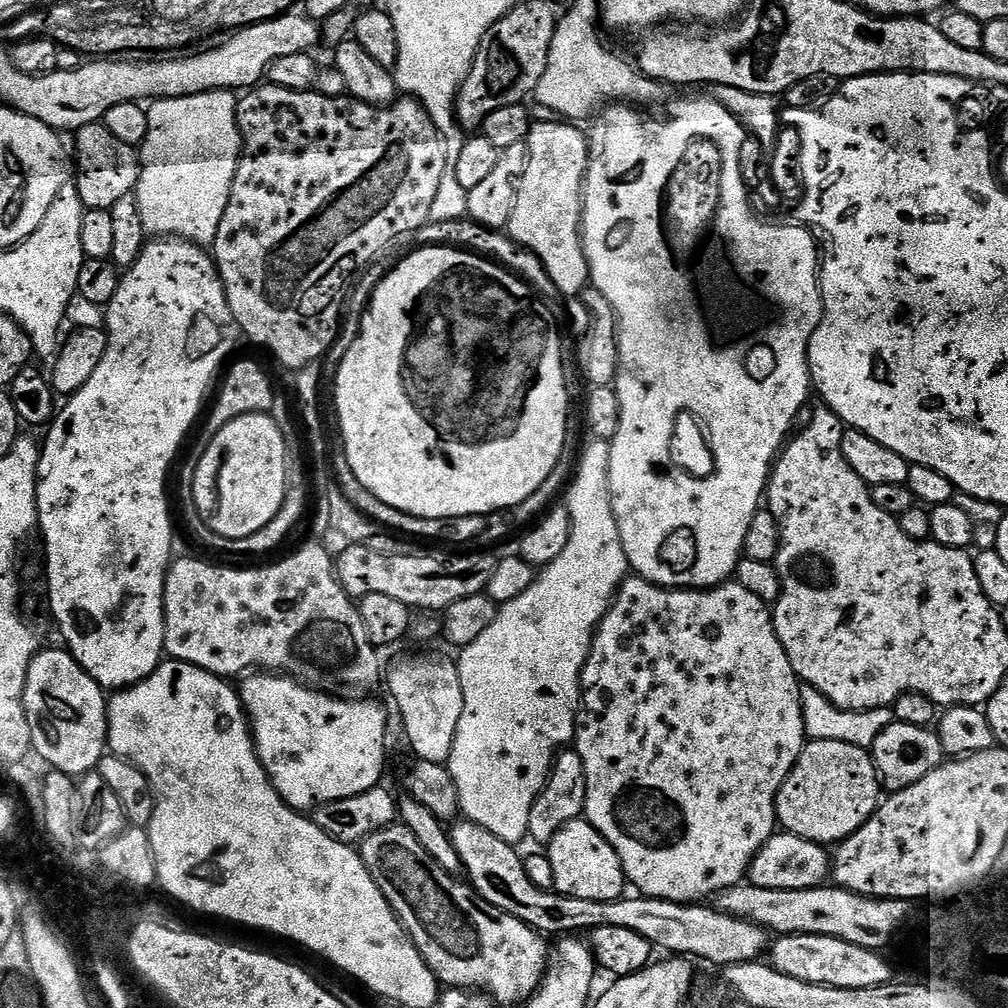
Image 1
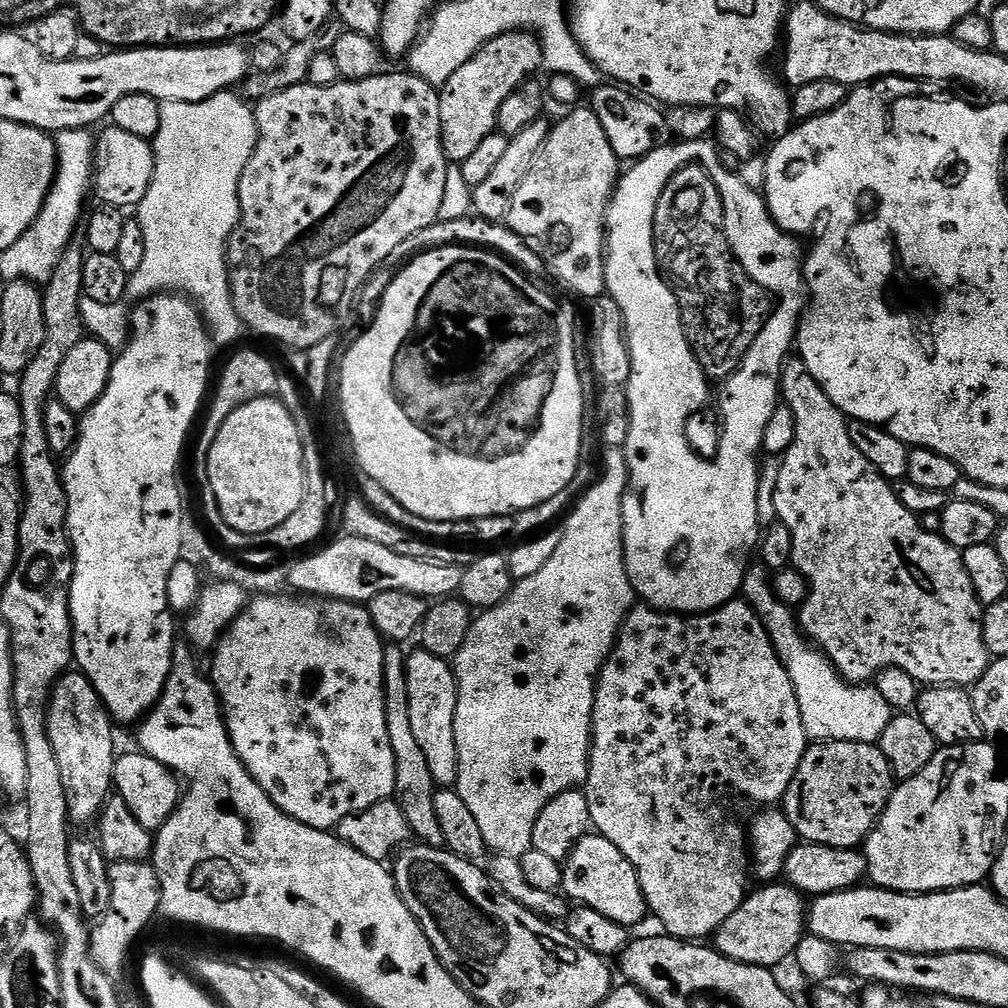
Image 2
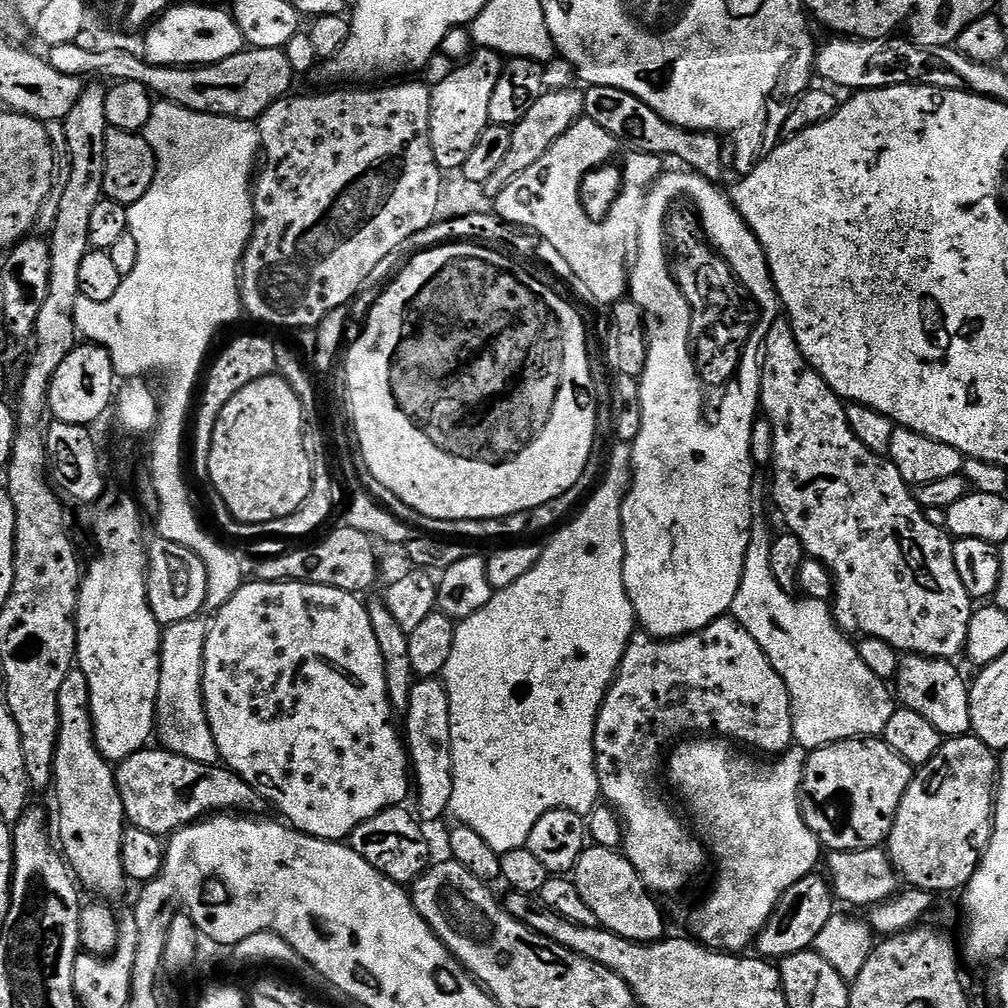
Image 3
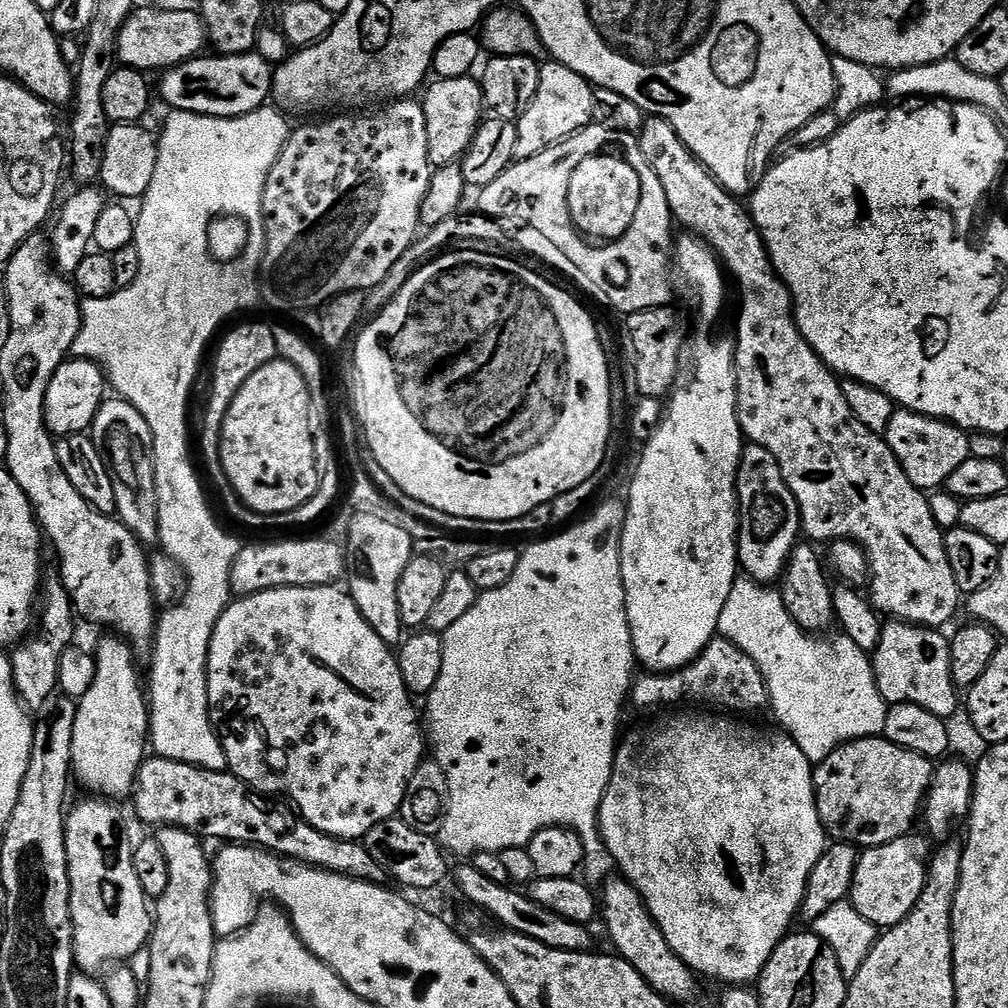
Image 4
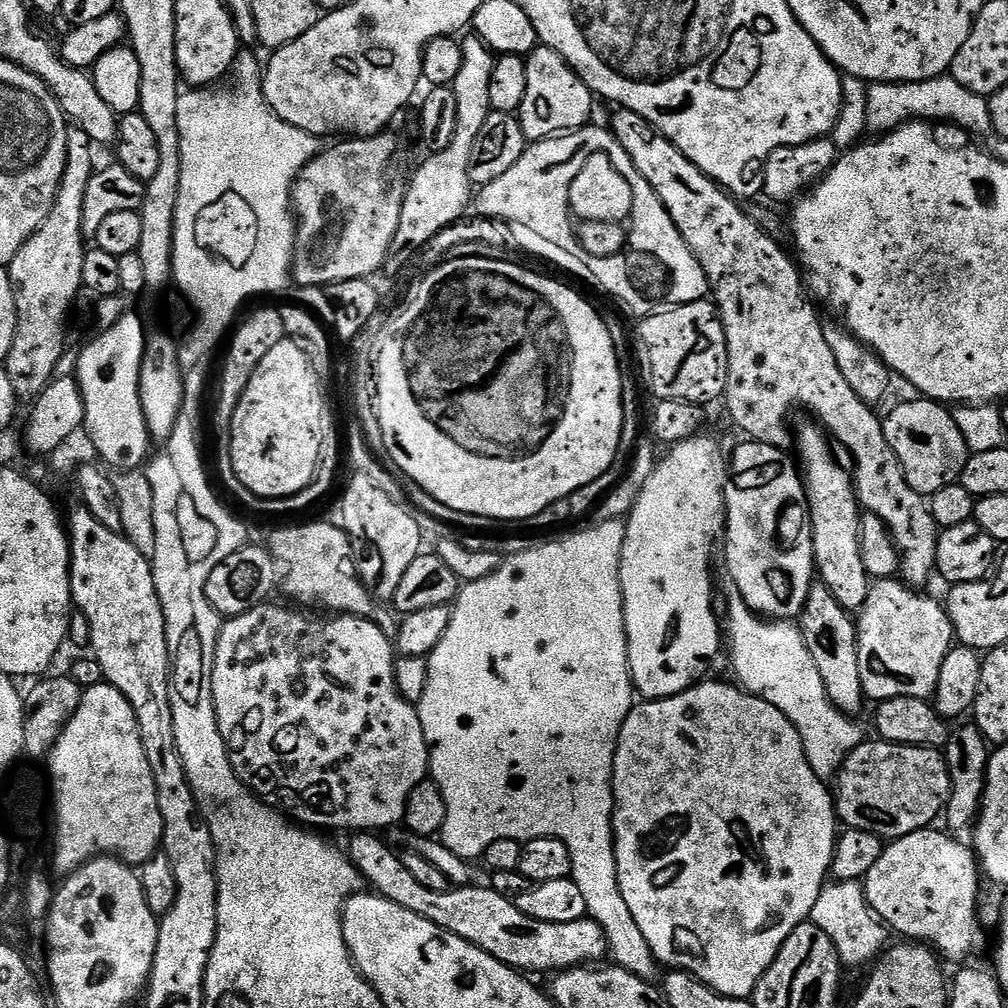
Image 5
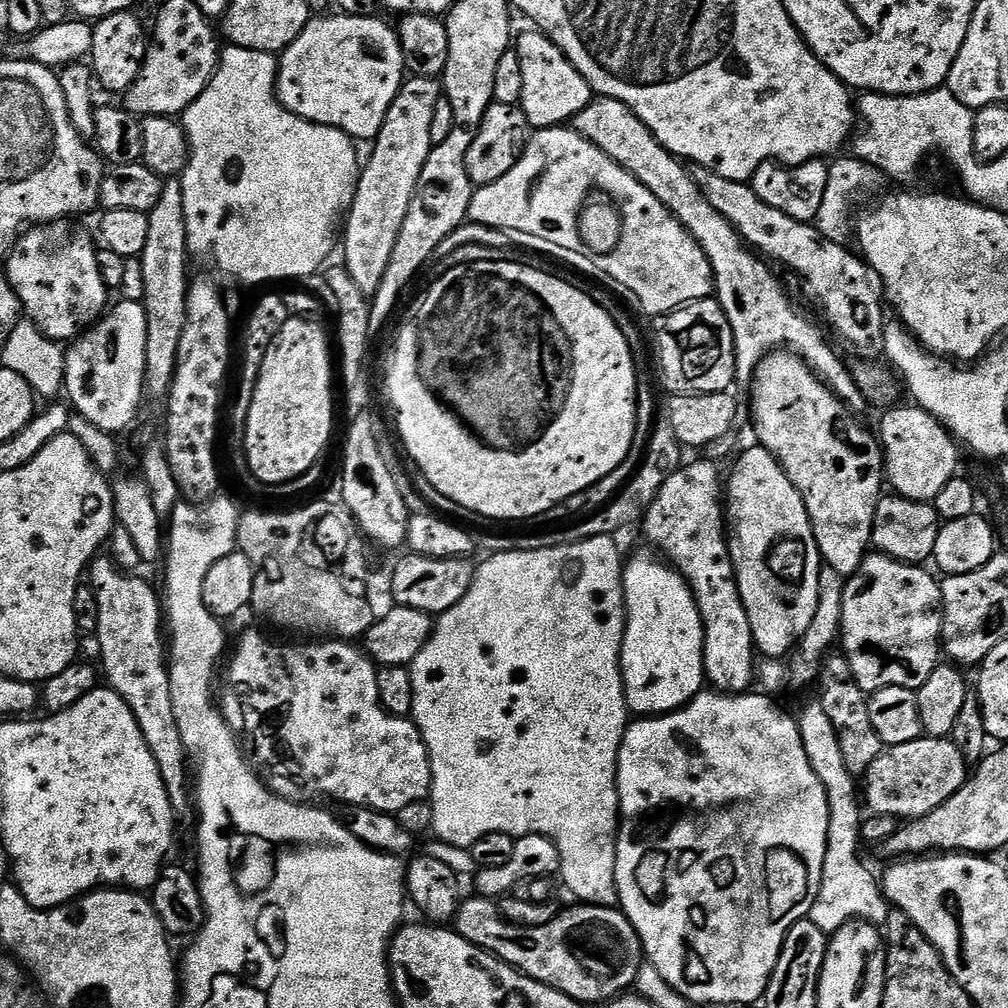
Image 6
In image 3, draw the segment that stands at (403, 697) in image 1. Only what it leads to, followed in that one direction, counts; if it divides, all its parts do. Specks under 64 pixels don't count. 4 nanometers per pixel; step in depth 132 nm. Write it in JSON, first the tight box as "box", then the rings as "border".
{"box":[402,678,454,822],"border":[[[420,678],[413,683],[408,699],[408,710],[402,716],[402,736],[410,753],[414,800],[416,796],[415,811],[419,819],[427,822],[447,817],[450,798],[454,794],[454,774],[450,746],[450,698],[446,694],[443,679]]]}

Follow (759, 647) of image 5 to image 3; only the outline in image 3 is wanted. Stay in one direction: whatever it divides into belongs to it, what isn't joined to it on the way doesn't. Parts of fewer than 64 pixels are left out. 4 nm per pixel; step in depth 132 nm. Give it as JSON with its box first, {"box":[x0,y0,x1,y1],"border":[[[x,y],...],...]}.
{"box":[730,511,894,750],"border":[[[753,511],[750,546],[730,615],[762,646],[770,666],[774,666],[782,682],[786,682],[792,703],[793,741],[811,750],[843,740],[883,737],[886,722],[890,722],[894,711],[894,696],[889,685],[862,662],[859,647],[848,641],[851,640],[849,633],[843,632],[836,623],[829,601],[795,600],[789,589],[778,586],[778,578],[774,578],[774,570],[770,570],[773,539],[774,531],[768,525],[767,514]]]}

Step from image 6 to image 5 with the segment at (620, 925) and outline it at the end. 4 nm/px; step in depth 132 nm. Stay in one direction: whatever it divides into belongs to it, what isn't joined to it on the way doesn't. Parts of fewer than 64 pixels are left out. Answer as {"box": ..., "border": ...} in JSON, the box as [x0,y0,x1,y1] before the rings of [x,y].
{"box":[346,831,608,974],"border":[[[375,831],[357,832],[349,835],[346,855],[360,872],[365,885],[373,884],[375,891],[398,906],[434,922],[447,932],[481,948],[486,954],[498,958],[524,974],[548,972],[559,974],[569,968],[592,966],[608,956],[608,939],[598,922],[585,918],[578,922],[538,922],[522,910],[515,902],[507,900],[491,886],[452,886],[447,892],[430,890],[406,870],[403,859],[384,840],[379,840]]]}

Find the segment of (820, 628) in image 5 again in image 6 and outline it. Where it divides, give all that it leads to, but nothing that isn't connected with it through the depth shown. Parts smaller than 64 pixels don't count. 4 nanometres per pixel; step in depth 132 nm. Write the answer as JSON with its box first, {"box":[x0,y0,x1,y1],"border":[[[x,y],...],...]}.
{"box":[818,654,886,778],"border":[[[832,654],[825,659],[818,677],[819,684],[818,702],[822,710],[826,710],[830,726],[834,726],[834,734],[838,736],[838,746],[842,748],[842,758],[846,762],[846,770],[853,778],[863,777],[870,762],[874,762],[874,758],[878,758],[886,748],[878,738],[874,726],[870,726],[869,693],[864,692],[858,682],[852,679],[849,662],[842,654]]]}

